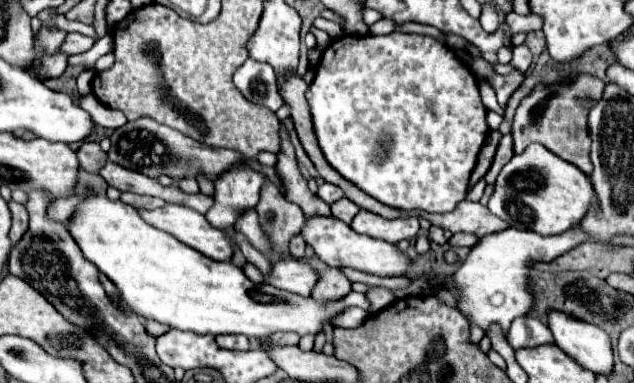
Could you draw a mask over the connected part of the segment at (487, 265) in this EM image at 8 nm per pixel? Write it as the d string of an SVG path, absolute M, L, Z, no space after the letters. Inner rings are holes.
M509 227L501 233L483 237L473 247L467 261L457 269L455 281L449 283L449 287L461 291L461 299L457 299L459 311L471 317L471 321L477 323L483 331L487 331L489 323L497 321L501 323L503 333L507 333L511 321L525 315L533 305L531 291L527 287L527 265L531 265L531 261L551 261L567 253L575 245L585 243L587 239L589 237L581 231L581 227L573 227L571 231L549 237Z

